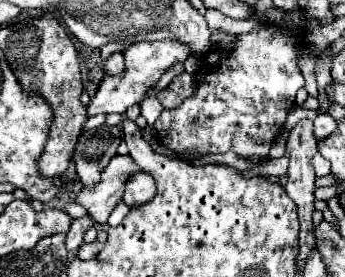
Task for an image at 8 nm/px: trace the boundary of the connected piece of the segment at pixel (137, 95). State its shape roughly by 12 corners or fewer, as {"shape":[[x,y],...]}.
{"shape":[[180,41],[134,43],[124,73],[104,77],[88,117],[124,113],[182,63]]}

